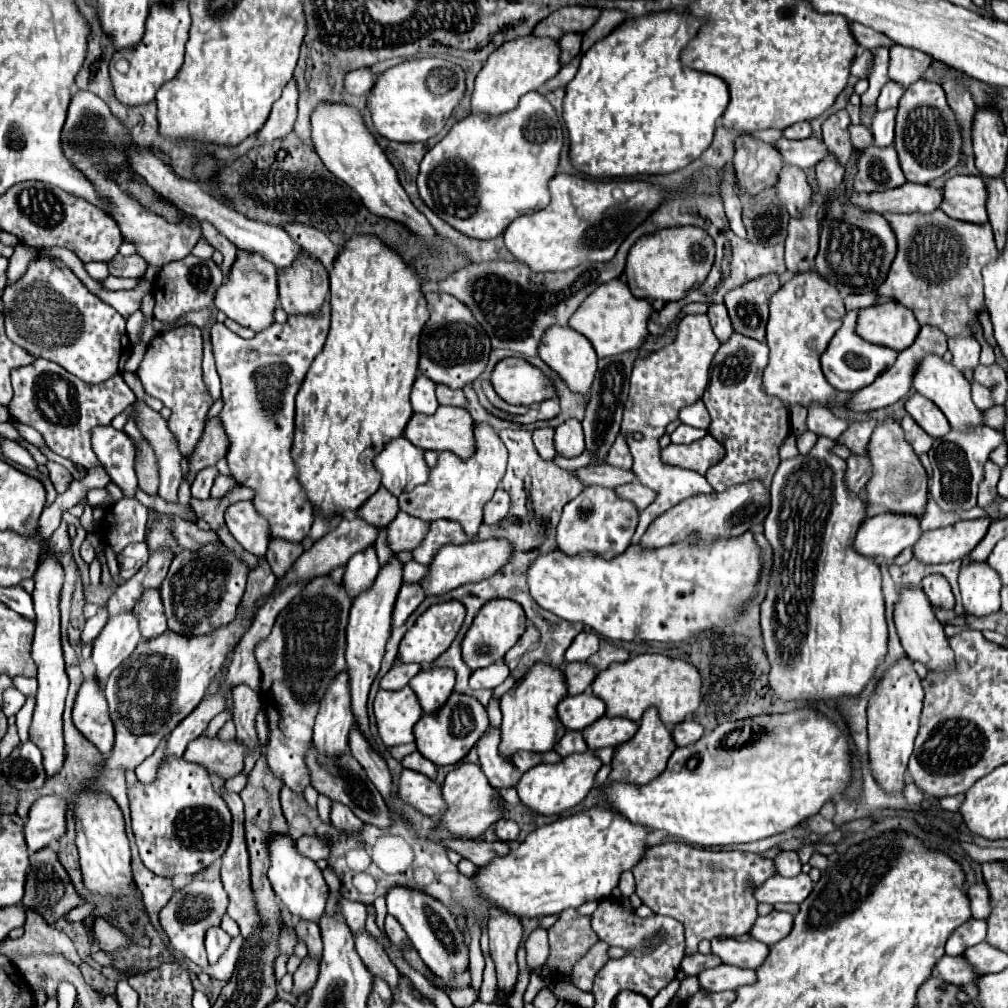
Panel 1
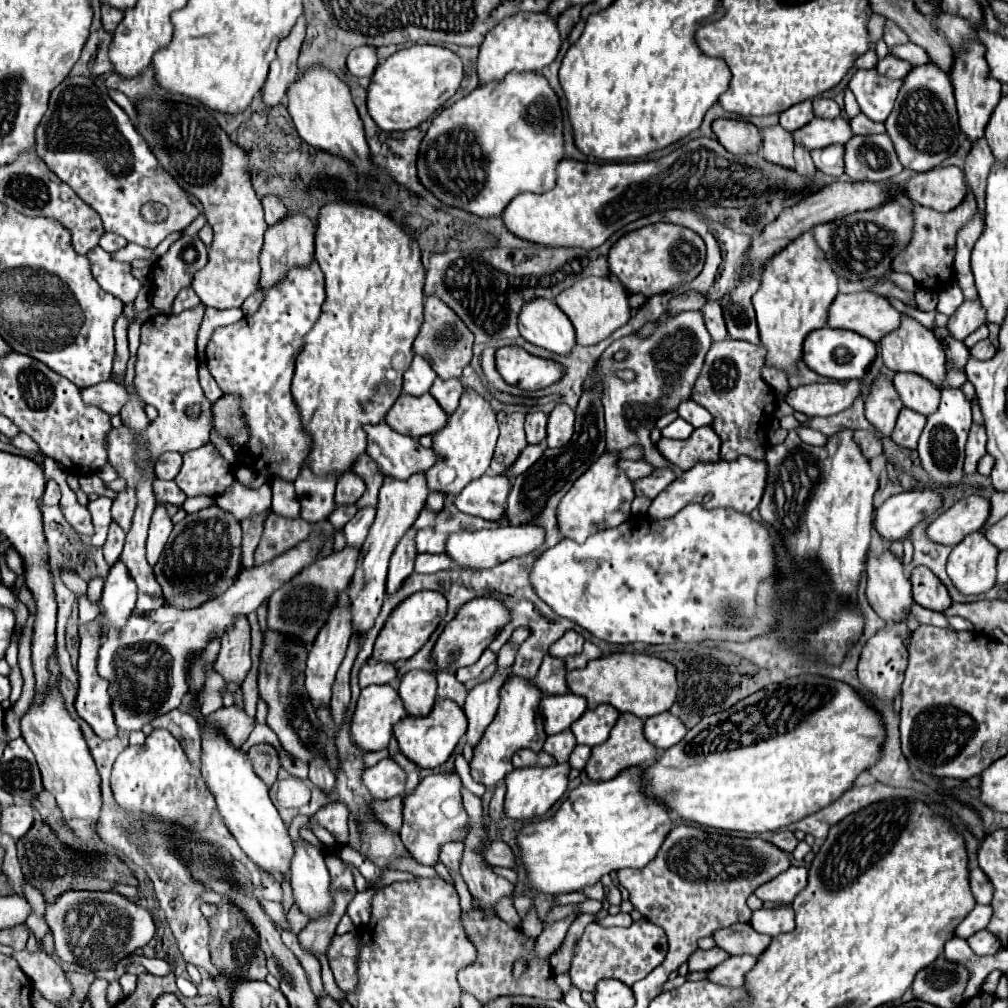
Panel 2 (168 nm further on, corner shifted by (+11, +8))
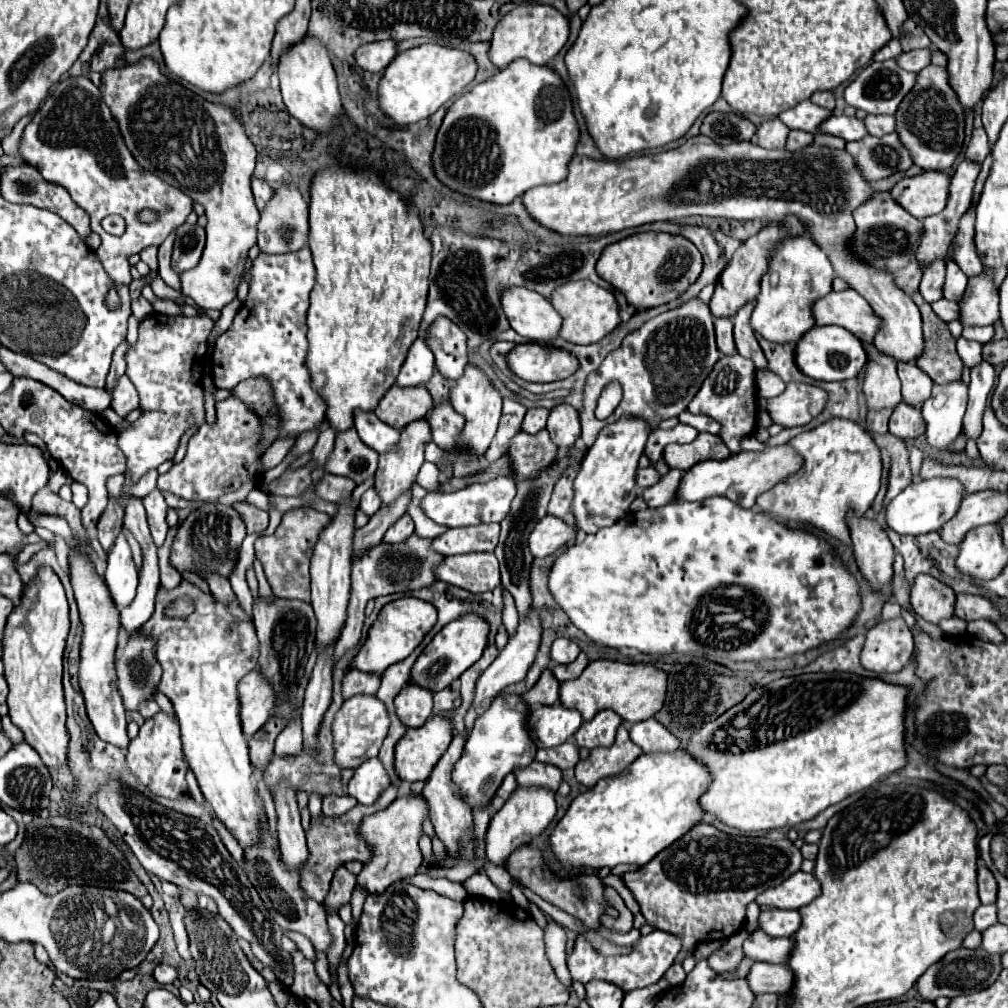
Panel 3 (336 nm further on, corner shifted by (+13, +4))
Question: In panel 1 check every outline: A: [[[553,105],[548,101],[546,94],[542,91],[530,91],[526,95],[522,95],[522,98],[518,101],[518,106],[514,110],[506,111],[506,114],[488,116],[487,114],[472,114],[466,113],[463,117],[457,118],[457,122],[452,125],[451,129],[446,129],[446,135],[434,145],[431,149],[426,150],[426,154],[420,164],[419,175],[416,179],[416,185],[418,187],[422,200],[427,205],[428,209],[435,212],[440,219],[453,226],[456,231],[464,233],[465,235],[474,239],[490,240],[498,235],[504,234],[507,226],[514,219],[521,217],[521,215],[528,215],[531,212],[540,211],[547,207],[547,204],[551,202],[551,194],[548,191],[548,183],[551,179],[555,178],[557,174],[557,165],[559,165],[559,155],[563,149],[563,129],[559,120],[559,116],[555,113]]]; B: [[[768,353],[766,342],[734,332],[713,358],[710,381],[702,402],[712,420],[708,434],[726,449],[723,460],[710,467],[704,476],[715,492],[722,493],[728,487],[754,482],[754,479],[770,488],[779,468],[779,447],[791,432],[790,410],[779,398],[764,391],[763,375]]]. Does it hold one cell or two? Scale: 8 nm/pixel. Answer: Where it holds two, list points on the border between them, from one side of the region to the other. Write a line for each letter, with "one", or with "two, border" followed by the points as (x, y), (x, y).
A: one
B: one

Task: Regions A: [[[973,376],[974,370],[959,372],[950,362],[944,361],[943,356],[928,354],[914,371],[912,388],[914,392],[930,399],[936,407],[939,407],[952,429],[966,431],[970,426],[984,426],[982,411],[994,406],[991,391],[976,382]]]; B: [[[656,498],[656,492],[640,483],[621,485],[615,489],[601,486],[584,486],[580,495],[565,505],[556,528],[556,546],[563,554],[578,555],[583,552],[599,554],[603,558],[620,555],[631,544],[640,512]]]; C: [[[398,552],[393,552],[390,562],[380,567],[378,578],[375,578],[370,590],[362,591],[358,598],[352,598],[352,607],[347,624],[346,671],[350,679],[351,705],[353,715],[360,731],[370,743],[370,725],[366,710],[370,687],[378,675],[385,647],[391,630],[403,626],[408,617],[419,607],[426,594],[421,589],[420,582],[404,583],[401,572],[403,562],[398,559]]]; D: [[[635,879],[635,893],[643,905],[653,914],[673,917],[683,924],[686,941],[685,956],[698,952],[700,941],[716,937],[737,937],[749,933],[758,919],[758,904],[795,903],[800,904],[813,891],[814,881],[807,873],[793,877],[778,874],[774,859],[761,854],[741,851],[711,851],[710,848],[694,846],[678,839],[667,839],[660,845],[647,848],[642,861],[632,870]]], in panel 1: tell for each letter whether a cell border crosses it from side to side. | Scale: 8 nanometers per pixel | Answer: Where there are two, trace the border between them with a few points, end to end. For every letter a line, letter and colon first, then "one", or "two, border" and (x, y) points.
A: two, border (964, 372), (963, 375), (969, 381), (972, 402), (981, 411)
B: two, border (614, 489), (618, 496), (630, 500), (640, 511)
C: two, border (402, 581), (391, 614), (392, 627)
D: two, border (777, 874), (773, 873), (754, 891), (754, 898), (758, 903)

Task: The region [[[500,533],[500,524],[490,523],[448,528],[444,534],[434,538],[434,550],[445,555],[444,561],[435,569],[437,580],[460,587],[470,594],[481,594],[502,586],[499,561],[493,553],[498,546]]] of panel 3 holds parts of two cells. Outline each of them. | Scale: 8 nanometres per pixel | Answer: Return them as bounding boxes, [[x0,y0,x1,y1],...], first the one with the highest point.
[[432,523,499,556],[435,552,502,594]]

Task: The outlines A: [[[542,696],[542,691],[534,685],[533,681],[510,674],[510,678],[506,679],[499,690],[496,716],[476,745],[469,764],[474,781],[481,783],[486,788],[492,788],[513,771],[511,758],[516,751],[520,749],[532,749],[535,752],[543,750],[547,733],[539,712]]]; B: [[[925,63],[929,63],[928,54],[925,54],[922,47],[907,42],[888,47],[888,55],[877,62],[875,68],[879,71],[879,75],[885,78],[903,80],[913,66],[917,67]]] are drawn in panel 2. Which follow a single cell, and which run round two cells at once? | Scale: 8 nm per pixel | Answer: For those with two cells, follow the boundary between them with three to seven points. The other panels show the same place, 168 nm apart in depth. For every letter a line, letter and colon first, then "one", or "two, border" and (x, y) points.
A: one
B: two, border (888, 54), (901, 58), (913, 65)

